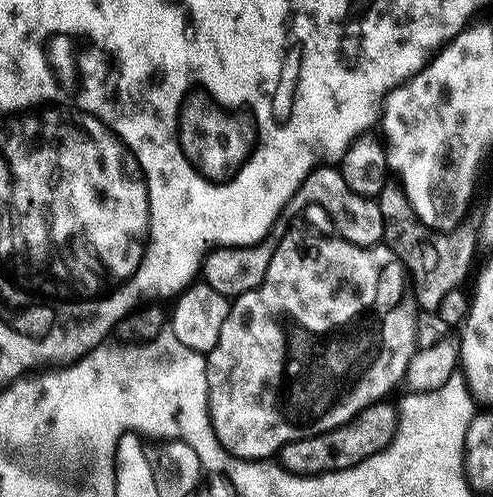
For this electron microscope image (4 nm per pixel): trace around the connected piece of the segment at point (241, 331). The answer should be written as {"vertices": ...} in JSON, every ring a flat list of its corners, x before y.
{"vertices":[[290,227,289,232,279,242,279,246,275,250,275,254,271,258,271,266,267,266,267,274,263,278,263,282,258,288,253,288,247,294,236,297,229,305,229,313,227,314,227,322,223,322,223,330,219,330,219,342,215,342,215,346,207,354,205,365,207,366,207,390,209,391,209,421,215,430,215,434,219,438,221,445,226,448,233,456,238,456,240,460,265,460,273,458,280,453,284,444,290,444,296,440,302,440,308,436,317,436,321,432,330,432,335,426,343,426,352,416,357,416,360,412,372,409,372,404,376,400,381,400,393,387,404,381,405,372,408,370,408,364,412,360,413,353,418,350,417,347,417,318,419,309,416,300,413,298,411,285,407,279,407,269,401,263,400,255,396,251,393,252,389,248,385,248,384,243,374,244,372,248,361,248,357,244,352,244,346,240,342,240,336,234,328,234,329,236,320,236,317,232,312,232,309,228]]}

